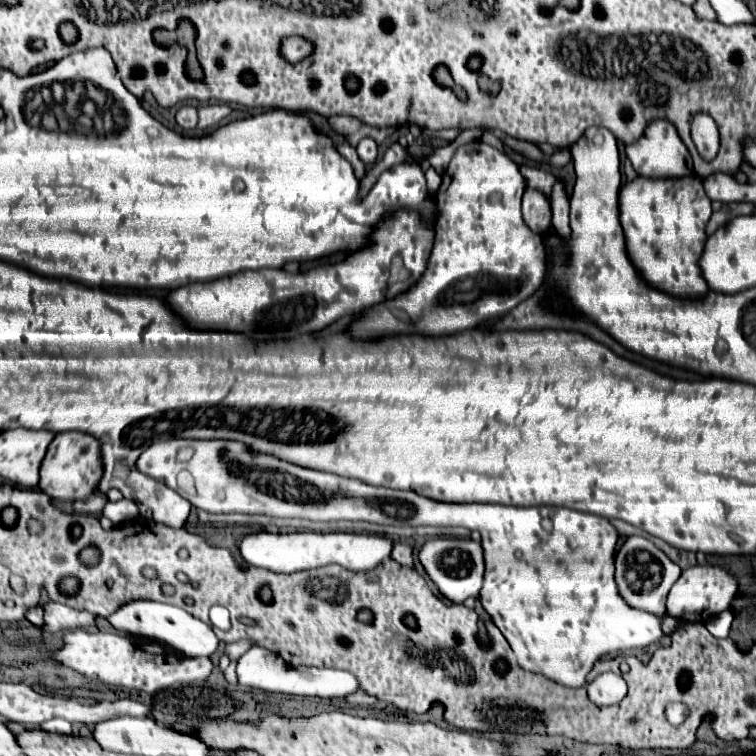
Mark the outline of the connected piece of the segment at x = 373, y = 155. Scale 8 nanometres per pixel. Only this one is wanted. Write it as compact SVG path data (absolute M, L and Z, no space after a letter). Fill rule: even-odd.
M363 137L357 145L357 153L365 165L373 165L377 159L377 143L371 137Z

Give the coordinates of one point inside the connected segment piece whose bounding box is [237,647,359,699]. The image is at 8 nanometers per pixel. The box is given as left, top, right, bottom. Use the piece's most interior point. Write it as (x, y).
(259, 668)

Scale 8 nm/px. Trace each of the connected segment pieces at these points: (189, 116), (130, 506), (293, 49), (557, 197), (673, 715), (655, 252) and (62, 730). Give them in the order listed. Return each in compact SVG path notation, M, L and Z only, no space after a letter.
M183 105L183 107L177 111L175 119L177 119L179 127L183 127L183 129L193 129L193 127L197 125L197 109L191 107L191 105Z
M129 499L107 501L107 505L103 507L103 517L111 519L113 525L117 525L129 517L137 517L137 515L139 515L139 507L135 501L129 501Z
M289 37L285 43L283 43L285 47L285 57L289 59L289 61L299 61L301 57L305 57L307 53L309 53L309 43L305 41L305 39L299 39L299 37Z
M561 181L553 187L551 209L553 209L553 227L557 229L559 235L569 237L569 231L571 231L569 229L569 197Z
M676 702L674 704L667 705L665 714L668 721L672 725L677 726L683 723L684 720L687 718L687 715L689 715L689 709L683 703Z
M639 175L619 191L619 219L631 263L653 287L677 297L701 297L709 289L699 267L709 217L711 199L705 195L703 181L697 175L667 179Z
M49 719L45 723L39 725L43 731L47 733L59 733L59 735L73 735L73 729L71 729L71 723L65 721L65 719Z

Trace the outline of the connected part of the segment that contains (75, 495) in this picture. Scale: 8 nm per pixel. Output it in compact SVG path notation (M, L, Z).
M63 431L53 437L39 469L39 489L53 499L61 501L83 501L93 495L103 477L101 445L99 441L83 431Z

